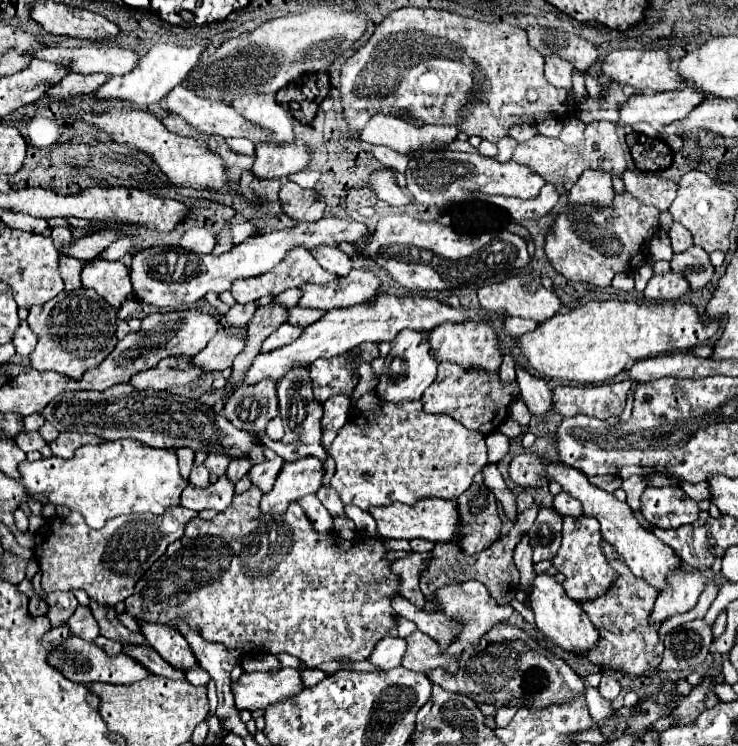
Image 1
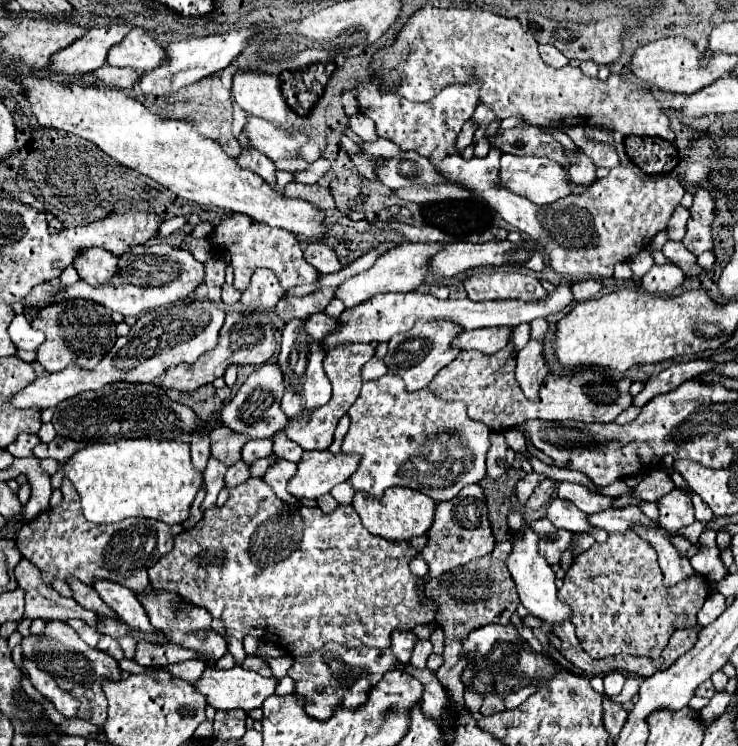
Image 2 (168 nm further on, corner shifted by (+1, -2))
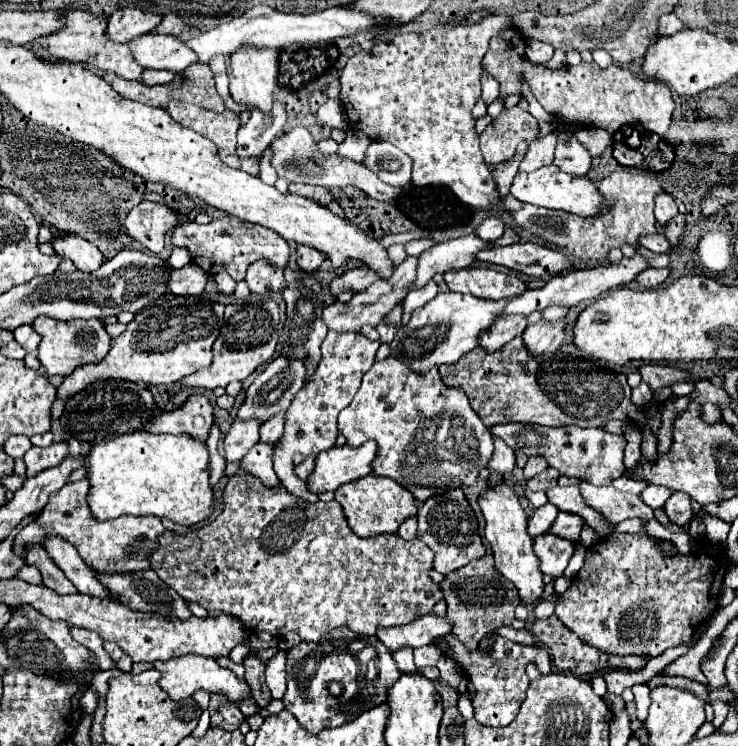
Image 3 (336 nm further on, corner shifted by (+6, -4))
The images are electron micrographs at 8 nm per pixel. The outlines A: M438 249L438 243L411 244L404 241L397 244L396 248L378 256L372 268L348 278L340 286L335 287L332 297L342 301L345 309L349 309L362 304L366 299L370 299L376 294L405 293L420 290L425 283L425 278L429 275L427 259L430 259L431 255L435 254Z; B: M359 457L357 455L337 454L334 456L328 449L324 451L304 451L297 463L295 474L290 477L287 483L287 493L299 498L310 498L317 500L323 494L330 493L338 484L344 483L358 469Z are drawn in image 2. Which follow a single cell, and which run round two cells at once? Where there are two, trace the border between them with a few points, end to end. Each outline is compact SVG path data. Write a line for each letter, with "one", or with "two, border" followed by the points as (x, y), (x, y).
A: one
B: one

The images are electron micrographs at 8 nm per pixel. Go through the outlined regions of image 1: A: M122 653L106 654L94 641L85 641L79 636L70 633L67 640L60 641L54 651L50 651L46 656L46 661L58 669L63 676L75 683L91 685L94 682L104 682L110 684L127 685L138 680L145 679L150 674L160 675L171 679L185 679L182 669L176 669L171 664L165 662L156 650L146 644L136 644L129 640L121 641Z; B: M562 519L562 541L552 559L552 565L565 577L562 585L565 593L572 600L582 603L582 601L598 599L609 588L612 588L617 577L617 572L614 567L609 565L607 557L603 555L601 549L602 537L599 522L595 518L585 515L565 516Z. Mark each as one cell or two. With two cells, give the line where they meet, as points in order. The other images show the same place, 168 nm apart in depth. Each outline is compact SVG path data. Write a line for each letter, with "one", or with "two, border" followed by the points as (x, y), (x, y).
A: two, border (122, 653), (124, 652), (132, 657), (150, 673)
B: one

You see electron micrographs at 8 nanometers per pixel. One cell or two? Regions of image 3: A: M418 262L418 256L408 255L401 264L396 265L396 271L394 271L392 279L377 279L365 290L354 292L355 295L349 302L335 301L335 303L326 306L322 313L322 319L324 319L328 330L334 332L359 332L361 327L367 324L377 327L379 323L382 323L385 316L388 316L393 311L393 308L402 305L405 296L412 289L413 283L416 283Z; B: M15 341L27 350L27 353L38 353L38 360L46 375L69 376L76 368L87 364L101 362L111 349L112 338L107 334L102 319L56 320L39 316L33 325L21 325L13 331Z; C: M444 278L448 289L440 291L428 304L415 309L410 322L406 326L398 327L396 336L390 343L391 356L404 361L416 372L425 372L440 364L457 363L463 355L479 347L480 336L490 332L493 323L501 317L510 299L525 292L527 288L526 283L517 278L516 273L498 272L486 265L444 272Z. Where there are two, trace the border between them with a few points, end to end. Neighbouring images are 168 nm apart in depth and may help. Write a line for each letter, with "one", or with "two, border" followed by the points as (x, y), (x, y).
A: one
B: two, border (32, 325), (41, 339), (37, 346), (38, 352)
C: two, border (447, 290), (470, 293), (487, 299), (500, 299), (503, 297), (509, 299)

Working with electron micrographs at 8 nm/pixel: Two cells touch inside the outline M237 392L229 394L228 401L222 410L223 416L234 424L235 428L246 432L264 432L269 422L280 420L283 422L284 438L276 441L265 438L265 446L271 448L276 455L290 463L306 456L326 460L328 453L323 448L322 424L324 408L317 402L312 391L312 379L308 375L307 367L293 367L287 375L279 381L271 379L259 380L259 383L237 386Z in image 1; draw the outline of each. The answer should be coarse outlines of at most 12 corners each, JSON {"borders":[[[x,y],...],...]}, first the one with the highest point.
{"borders":[[[307,367],[277,381],[284,438],[265,446],[290,463],[326,460],[324,408]],[[277,381],[235,389],[222,410],[235,428],[264,432],[279,418]]]}

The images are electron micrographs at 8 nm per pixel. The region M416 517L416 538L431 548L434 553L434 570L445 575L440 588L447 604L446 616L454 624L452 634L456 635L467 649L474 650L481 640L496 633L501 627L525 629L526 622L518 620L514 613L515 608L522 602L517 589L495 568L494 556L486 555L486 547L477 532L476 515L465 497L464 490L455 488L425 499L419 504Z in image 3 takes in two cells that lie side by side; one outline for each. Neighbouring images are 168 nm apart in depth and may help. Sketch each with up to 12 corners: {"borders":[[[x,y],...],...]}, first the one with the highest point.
{"borders":[[[462,488],[419,504],[416,538],[449,575],[486,555]],[[492,554],[445,575],[446,616],[469,650],[525,629]]]}

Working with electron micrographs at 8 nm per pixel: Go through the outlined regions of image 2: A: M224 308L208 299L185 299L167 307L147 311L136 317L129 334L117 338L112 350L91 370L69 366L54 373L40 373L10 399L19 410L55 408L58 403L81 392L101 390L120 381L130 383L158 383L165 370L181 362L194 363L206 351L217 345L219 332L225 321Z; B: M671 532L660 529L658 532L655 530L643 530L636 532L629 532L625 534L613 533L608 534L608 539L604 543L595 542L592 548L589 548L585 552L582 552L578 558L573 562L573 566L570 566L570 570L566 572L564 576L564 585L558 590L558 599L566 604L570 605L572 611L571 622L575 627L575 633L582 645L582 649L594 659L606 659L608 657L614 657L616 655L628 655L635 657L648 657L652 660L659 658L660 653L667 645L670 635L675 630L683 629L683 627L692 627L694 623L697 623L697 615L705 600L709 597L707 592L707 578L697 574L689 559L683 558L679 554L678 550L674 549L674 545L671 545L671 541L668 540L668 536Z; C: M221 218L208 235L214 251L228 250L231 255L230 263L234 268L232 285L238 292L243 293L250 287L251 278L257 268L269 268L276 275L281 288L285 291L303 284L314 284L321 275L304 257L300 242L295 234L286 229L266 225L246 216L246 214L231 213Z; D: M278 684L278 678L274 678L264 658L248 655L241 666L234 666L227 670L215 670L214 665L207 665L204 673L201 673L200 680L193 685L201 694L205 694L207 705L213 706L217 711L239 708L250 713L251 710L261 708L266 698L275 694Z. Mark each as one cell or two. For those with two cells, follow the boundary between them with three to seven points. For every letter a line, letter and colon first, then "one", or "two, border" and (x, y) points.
A: one
B: two, border (639, 532), (638, 534), (649, 543), (656, 554), (664, 585), (673, 585), (697, 576)
C: one
D: two, border (240, 666), (248, 670), (257, 671), (267, 677), (272, 676)

